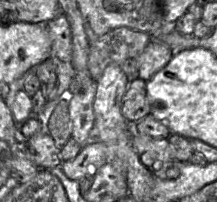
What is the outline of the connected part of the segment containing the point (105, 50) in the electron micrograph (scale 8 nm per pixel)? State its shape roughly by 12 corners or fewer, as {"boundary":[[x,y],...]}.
{"boundary":[[118,27],[89,43],[88,70],[97,81],[116,63],[128,82],[150,35]]}

